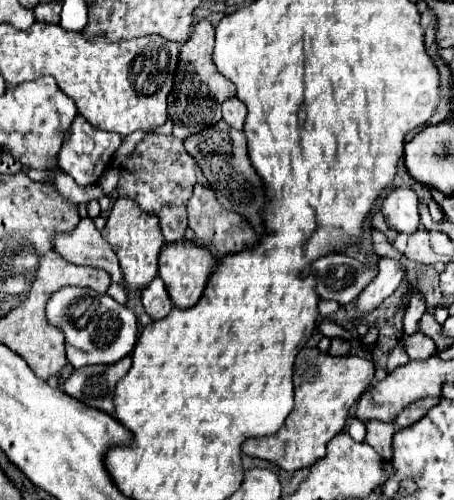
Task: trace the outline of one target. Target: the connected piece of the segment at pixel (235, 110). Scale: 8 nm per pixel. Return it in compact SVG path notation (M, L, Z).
M231 97L231 99L223 101L221 107L223 107L223 121L235 129L241 129L245 123L245 115L247 115L245 105L237 97Z

